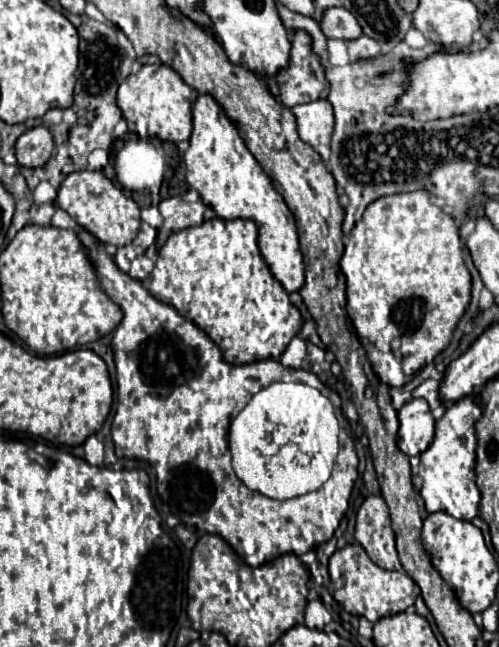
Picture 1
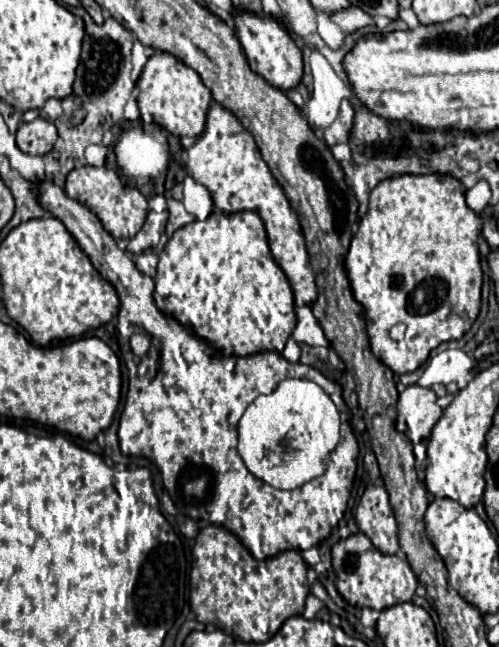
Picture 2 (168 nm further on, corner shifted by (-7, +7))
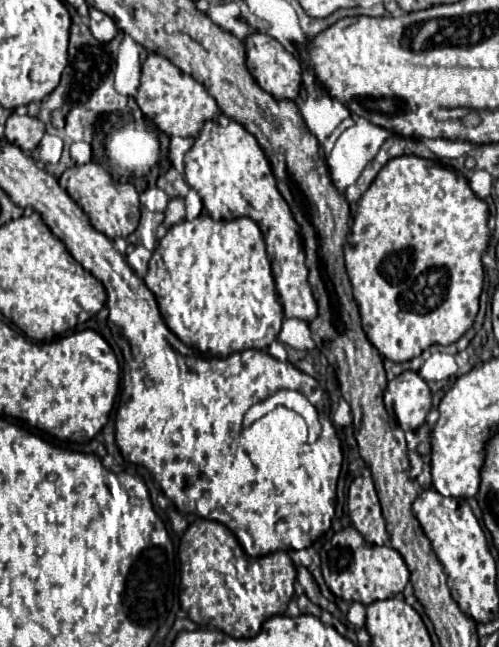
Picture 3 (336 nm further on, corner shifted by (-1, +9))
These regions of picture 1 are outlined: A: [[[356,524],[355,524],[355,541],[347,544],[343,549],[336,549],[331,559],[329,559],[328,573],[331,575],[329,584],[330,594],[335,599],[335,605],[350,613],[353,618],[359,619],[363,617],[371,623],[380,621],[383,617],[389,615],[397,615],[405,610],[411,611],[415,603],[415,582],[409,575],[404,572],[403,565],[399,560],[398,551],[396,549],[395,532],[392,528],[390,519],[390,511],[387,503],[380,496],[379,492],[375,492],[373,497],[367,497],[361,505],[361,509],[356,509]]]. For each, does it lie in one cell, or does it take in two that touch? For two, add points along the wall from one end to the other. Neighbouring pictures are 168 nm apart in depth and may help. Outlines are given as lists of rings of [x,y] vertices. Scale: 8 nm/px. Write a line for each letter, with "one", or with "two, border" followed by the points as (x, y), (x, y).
A: two, border (356, 542), (376, 564), (388, 570), (403, 572)

